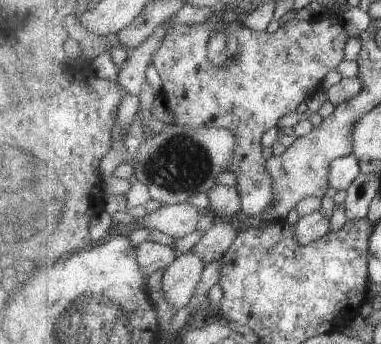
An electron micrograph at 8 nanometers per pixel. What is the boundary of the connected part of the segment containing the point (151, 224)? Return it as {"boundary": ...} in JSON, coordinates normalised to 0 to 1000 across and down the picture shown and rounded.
{"boundary":[[[486,587],[459,596],[423,596],[417,610],[386,619],[362,642],[362,657],[430,677],[446,689],[480,695],[522,657],[533,610]]]}

